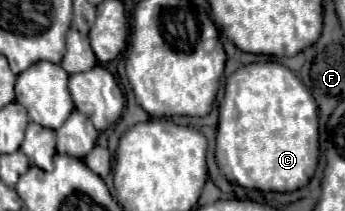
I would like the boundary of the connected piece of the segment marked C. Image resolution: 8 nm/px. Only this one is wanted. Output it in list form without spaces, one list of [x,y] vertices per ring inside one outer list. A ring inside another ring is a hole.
[[[251,63],[241,67],[239,71],[235,71],[229,79],[227,79],[227,87],[225,87],[225,99],[219,105],[219,129],[217,129],[217,147],[215,147],[215,159],[219,169],[223,171],[223,175],[233,181],[239,183],[241,187],[255,187],[261,191],[297,191],[301,187],[305,187],[311,177],[315,175],[317,169],[317,159],[319,159],[319,117],[317,117],[317,103],[313,101],[313,95],[309,93],[309,89],[305,89],[305,85],[301,85],[301,81],[283,65],[279,63]]]

